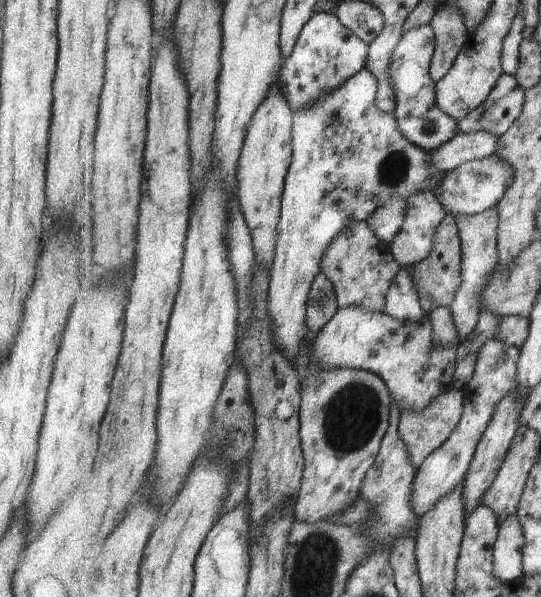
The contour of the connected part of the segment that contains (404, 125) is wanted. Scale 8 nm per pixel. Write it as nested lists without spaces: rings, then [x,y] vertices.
[[[431,24],[414,28],[403,34],[391,59],[389,69],[395,91],[397,119],[400,133],[414,145],[429,152],[441,148],[460,133],[458,122],[440,109],[435,92],[435,81],[431,76],[431,61],[435,52],[435,29]]]

